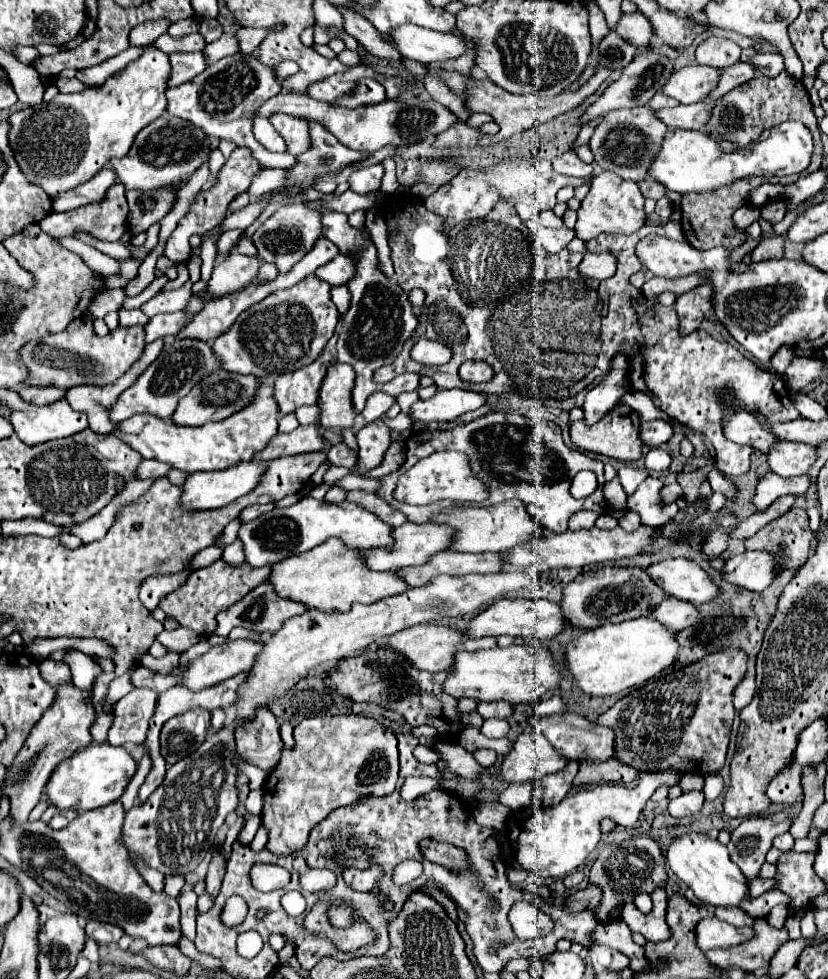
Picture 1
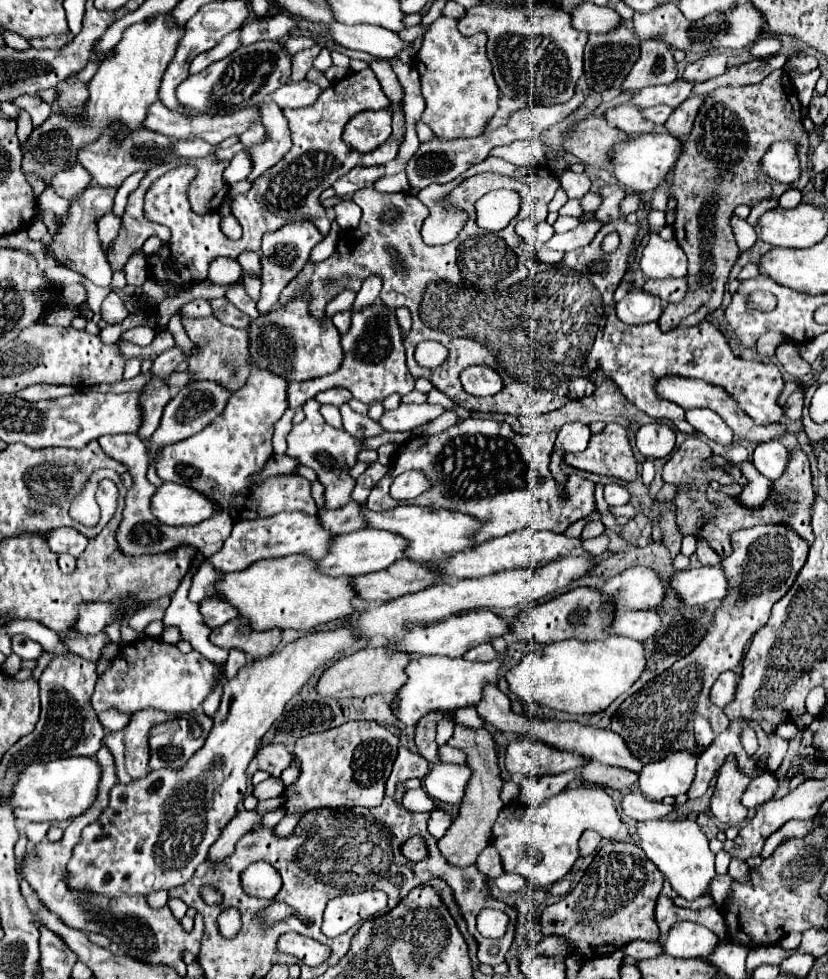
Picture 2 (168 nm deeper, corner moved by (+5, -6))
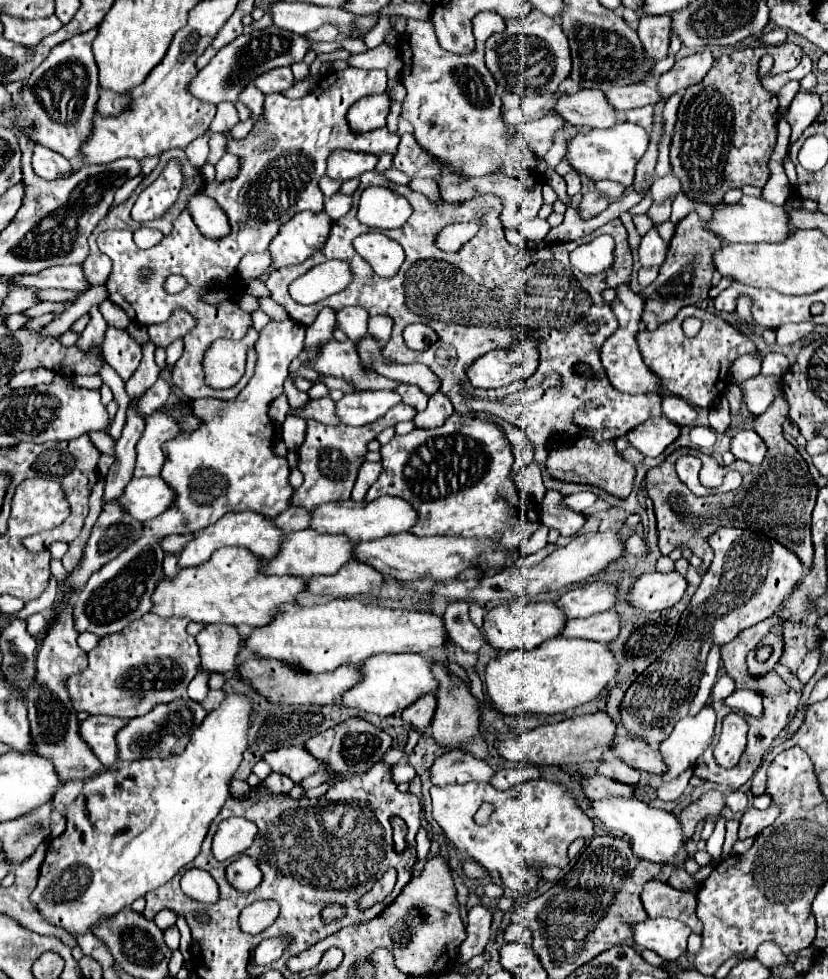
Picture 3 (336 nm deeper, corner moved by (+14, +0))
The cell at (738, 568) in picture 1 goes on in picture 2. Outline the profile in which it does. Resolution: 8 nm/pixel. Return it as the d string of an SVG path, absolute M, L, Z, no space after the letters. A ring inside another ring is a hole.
M697 567L679 571L673 577L673 587L685 605L699 605L711 599L727 597L729 581L723 567Z

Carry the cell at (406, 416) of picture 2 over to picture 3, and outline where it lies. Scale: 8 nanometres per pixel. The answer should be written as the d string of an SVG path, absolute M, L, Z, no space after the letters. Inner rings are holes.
M354 391L344 393L336 403L336 417L344 425L360 427L374 423L390 407L400 403L400 395L394 391Z

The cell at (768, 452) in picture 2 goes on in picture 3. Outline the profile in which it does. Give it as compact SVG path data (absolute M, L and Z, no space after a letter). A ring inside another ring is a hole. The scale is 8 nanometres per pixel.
M754 429L738 431L730 441L730 451L736 459L742 459L750 465L760 465L764 455L766 455L764 441L756 435Z

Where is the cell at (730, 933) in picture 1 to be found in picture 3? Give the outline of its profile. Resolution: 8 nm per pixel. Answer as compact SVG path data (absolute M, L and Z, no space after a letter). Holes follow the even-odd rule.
M648 917L642 923L632 923L630 929L636 947L650 949L666 961L676 961L680 955L686 953L686 939L690 935L690 929L682 921Z

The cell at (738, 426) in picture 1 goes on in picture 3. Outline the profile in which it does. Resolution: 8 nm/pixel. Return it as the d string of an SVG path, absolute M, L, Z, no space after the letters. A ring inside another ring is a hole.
M664 395L662 397L662 415L672 419L676 425L692 425L696 419L696 409L690 403L684 403L684 399L676 395Z

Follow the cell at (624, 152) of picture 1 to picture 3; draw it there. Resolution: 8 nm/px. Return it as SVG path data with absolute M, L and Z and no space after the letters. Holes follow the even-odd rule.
M548 113L544 119L516 125L512 135L514 135L514 139L526 141L528 151L532 151L536 157L542 157L552 145L554 131L558 131L564 125L566 125L564 119L560 119L556 113Z

